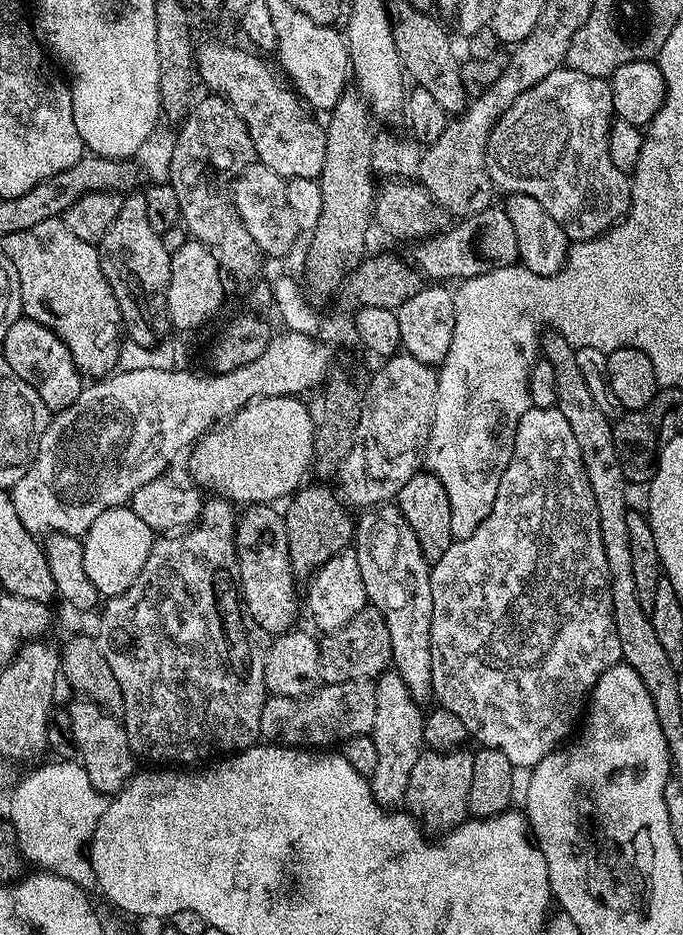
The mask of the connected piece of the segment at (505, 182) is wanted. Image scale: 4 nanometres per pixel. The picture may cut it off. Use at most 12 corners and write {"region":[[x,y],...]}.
{"region":[[567,66],[488,140],[497,189],[569,241],[627,216],[612,85]]}

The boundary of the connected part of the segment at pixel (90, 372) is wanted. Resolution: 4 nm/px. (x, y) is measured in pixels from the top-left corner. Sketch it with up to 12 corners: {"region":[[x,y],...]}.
{"region":[[53,218],[3,237],[23,315],[81,376],[115,373],[120,307],[99,247]]}

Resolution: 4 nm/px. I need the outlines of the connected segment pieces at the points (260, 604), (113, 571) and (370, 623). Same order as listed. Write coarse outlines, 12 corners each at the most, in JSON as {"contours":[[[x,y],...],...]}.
{"contours":[[[279,507],[236,522],[248,619],[283,634],[302,604]],[[131,506],[94,518],[82,541],[101,597],[142,574],[153,539]],[[366,606],[319,641],[324,684],[372,680],[392,664],[390,630]]]}

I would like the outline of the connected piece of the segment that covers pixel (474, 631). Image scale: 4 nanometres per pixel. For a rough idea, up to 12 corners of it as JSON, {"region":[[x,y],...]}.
{"region":[[570,422],[430,568],[433,697],[533,768],[622,660]]}

